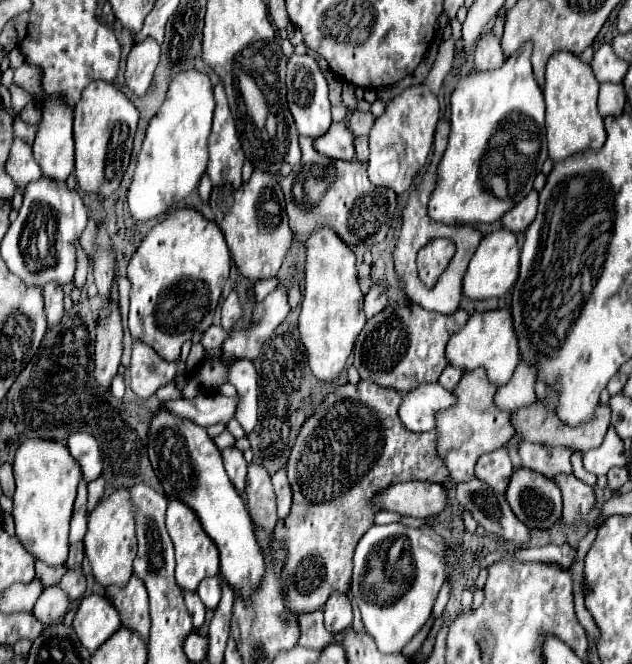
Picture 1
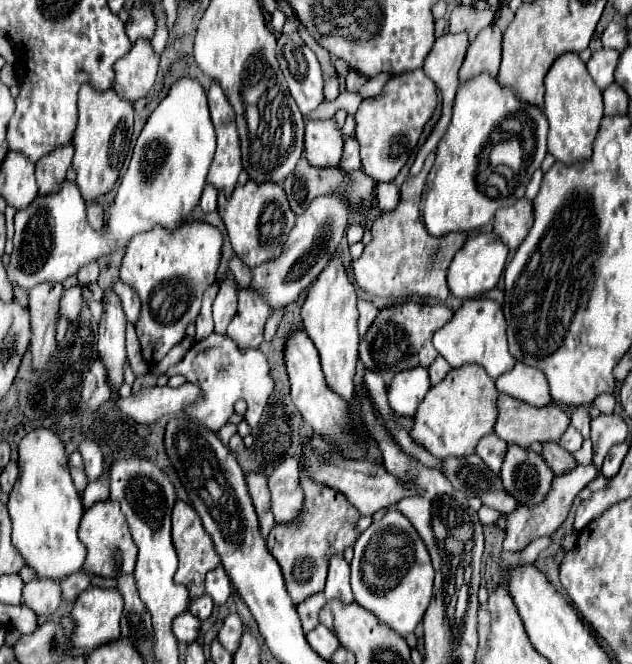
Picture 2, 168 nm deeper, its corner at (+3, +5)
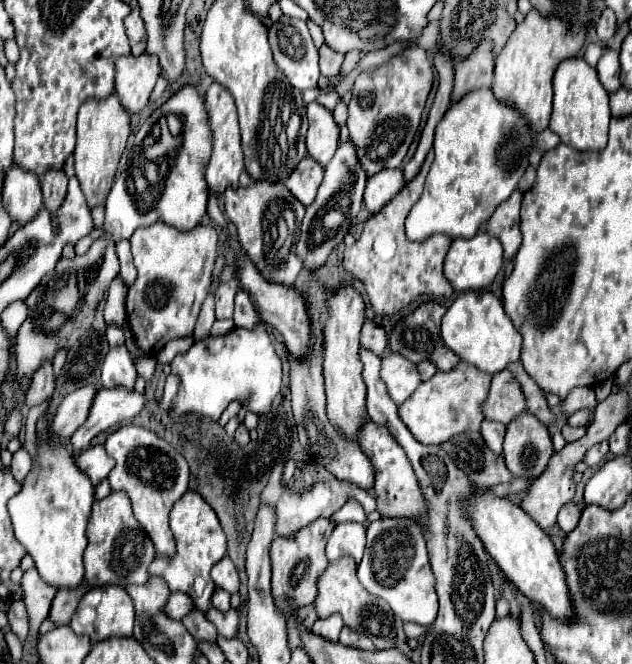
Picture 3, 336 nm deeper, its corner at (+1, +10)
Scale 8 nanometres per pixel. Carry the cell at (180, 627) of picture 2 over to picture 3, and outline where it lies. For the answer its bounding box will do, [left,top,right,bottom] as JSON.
[165,591,195,619]

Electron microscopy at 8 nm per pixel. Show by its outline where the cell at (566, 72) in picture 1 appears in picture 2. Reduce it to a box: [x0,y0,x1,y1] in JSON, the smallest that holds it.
[543,52,603,162]

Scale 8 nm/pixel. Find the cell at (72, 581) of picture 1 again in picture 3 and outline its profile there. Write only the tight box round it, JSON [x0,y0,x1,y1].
[49,585,87,623]

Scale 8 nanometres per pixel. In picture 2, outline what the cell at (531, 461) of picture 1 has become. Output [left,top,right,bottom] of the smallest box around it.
[563,426,583,452]

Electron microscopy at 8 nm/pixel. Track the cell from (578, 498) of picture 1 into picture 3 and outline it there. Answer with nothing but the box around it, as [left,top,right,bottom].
[509,361,555,427]

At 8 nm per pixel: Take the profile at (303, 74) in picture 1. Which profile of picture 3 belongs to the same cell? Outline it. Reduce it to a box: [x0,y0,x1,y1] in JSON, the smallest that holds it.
[269,15,319,91]

